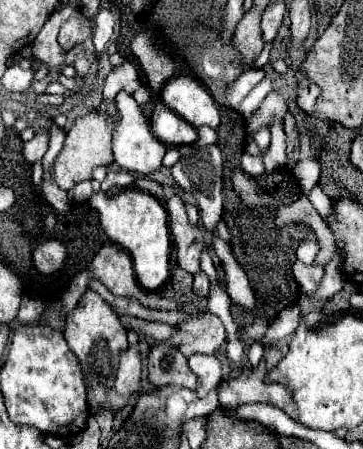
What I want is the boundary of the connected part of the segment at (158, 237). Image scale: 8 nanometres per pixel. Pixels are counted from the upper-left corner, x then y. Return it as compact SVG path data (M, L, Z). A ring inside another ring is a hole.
M128 189L114 197L108 197L103 191L95 192L89 199L90 205L98 211L100 225L106 237L130 253L136 279L142 289L158 291L170 279L170 237L168 228L168 213L164 205L150 193Z

